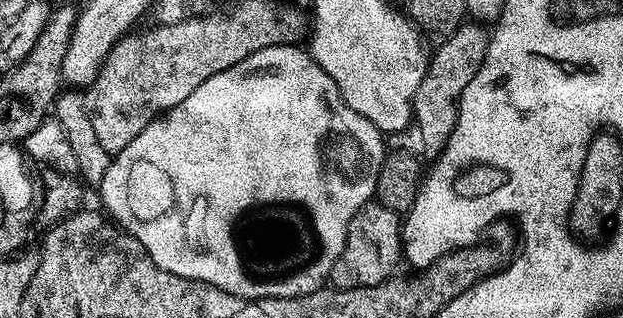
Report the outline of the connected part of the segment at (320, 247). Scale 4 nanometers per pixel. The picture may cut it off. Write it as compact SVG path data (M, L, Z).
M290 43L262 47L257 53L245 57L245 61L209 77L209 81L201 81L201 85L197 85L197 89L193 89L193 93L189 93L181 105L173 105L173 109L145 125L145 129L141 129L141 133L137 133L137 137L133 137L133 141L129 141L129 145L125 145L125 149L112 158L105 177L97 184L97 191L103 198L102 210L127 234L141 241L145 253L149 253L151 260L161 269L252 301L301 297L320 290L330 280L333 265L337 257L341 257L341 249L345 249L349 221L353 221L356 213L368 206L374 196L377 173L385 154L385 135L365 121L365 117L353 113L353 109L345 105L333 77L329 77L329 73L325 73L325 69L313 61L310 50L303 48L302 51L301 48Z

